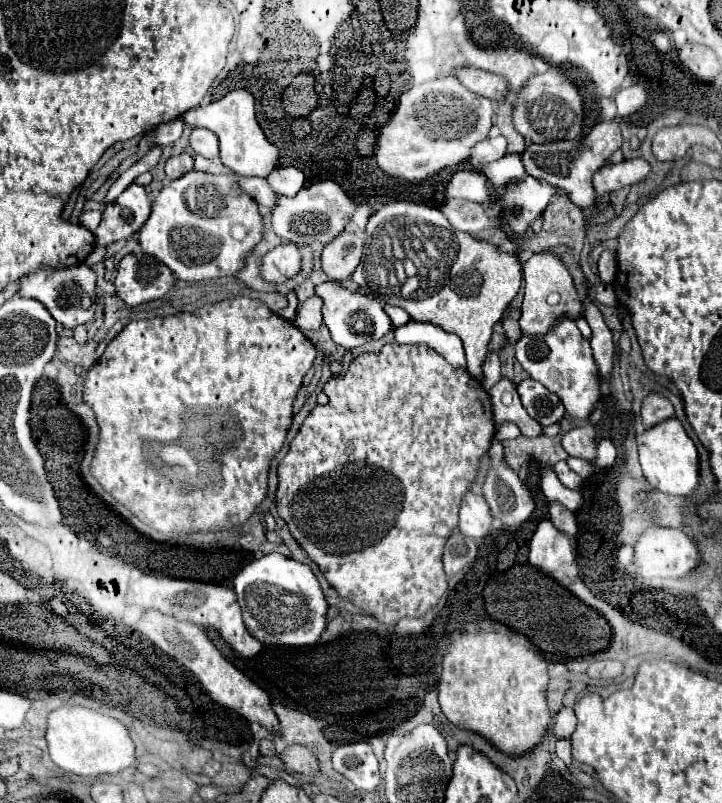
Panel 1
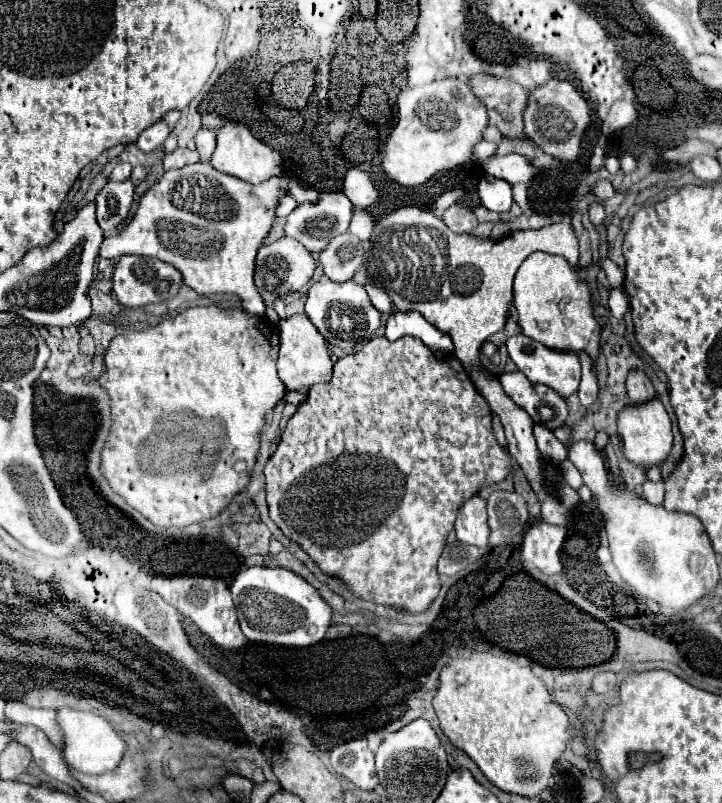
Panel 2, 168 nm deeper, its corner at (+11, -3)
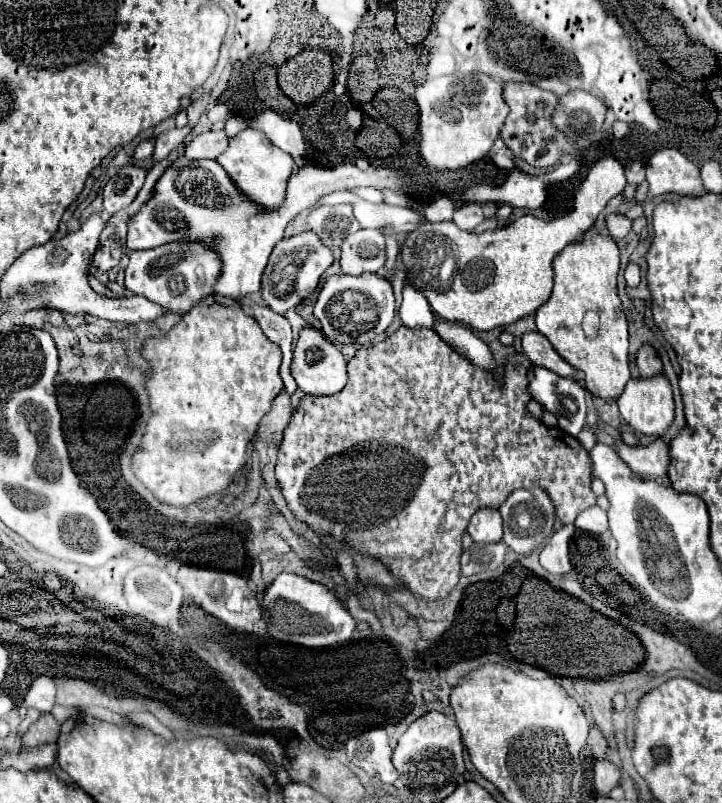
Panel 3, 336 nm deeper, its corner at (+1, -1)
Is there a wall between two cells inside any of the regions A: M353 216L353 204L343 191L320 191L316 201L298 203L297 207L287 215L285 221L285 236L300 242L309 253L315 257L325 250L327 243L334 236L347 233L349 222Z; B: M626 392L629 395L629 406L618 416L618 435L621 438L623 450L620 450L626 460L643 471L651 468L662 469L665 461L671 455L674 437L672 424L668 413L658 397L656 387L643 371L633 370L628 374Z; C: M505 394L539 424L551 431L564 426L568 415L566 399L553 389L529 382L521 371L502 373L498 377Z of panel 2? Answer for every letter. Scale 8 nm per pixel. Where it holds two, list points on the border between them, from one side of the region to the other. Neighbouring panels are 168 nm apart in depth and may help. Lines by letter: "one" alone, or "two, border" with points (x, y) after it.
A: one
B: two, border (657, 397), (640, 405), (629, 405)
C: one

